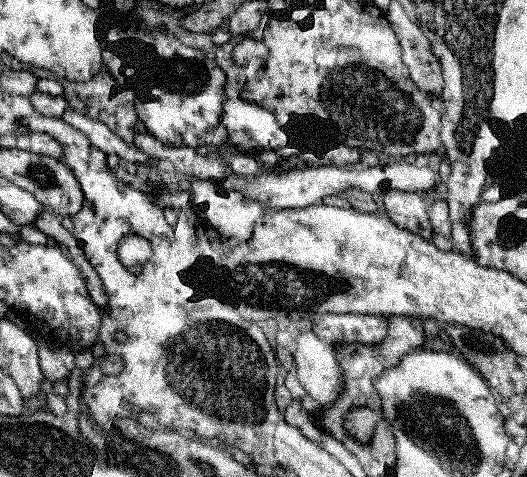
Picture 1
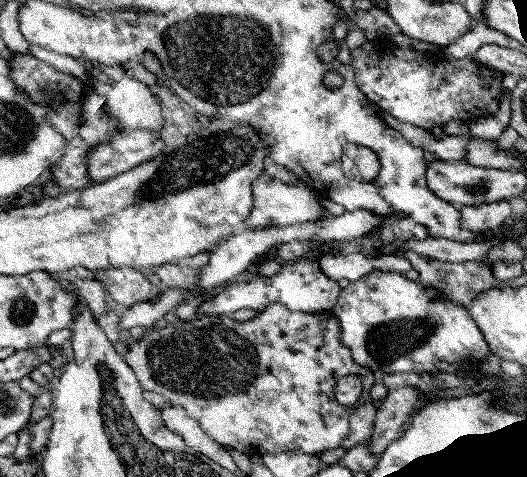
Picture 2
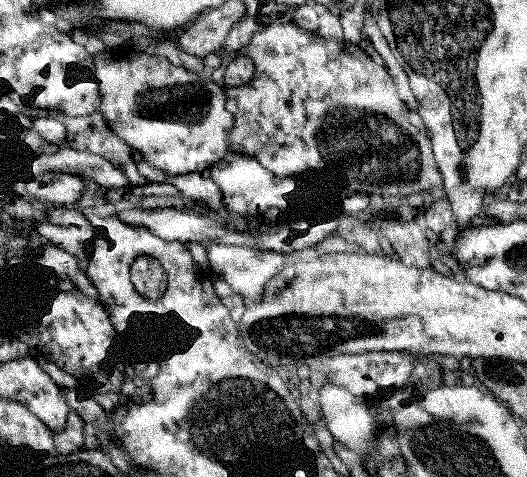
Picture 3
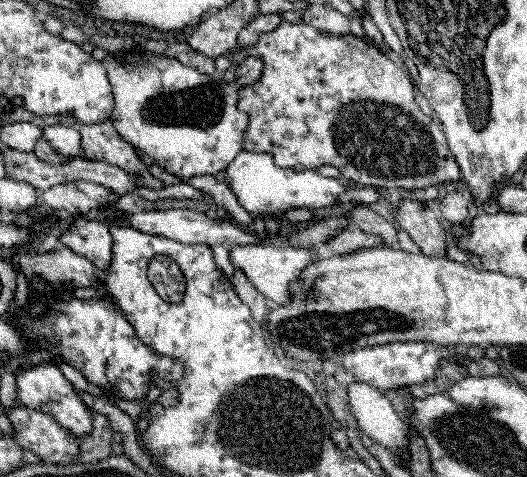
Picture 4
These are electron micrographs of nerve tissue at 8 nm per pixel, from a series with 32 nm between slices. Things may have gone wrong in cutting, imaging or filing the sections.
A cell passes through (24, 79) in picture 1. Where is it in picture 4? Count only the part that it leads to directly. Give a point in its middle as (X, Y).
(23, 137)

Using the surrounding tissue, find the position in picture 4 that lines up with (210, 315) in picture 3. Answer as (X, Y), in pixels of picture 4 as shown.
(232, 316)

